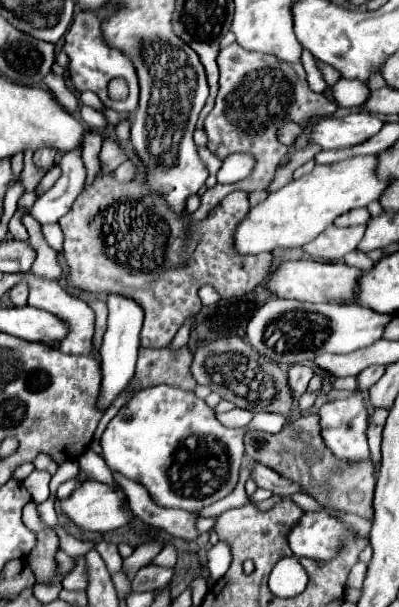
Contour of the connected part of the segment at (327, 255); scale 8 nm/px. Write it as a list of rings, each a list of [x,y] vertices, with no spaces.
[[[329,225],[313,241],[309,241],[307,245],[303,245],[303,251],[311,259],[339,261],[345,253],[357,249],[357,243],[361,241],[363,231],[365,231],[365,225],[345,227],[345,229],[337,227],[337,225]]]

